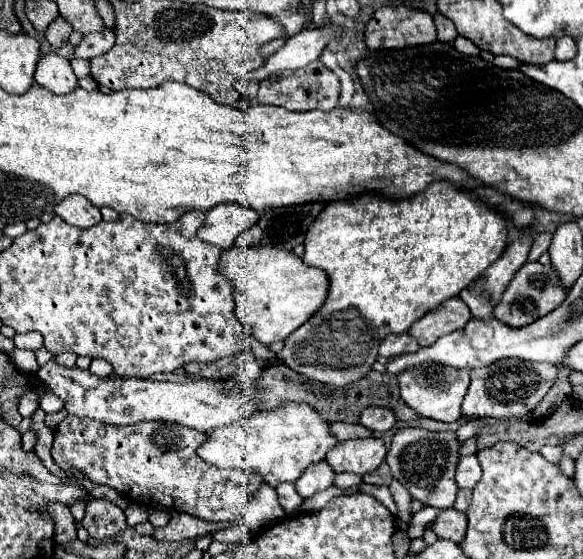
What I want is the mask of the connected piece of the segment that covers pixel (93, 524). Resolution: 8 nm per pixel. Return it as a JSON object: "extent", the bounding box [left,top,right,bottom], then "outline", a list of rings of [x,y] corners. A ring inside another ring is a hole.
{"extent":[83,499,125,539],"outline":[[[91,499],[85,509],[83,527],[93,539],[107,539],[125,527],[125,513],[109,501]]]}

